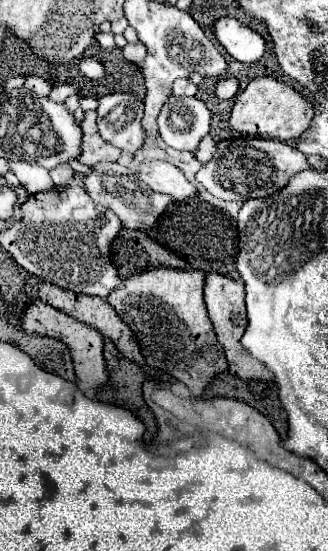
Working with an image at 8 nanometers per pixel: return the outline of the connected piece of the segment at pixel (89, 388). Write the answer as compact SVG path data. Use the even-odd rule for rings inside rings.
M36 300L24 314L22 318L22 326L26 332L36 332L36 334L42 334L42 336L50 336L50 338L56 338L56 340L62 340L70 354L72 354L72 360L74 360L74 370L76 370L76 376L78 376L78 388L88 396L88 398L96 398L98 390L102 386L106 386L108 382L108 370L106 370L106 362L104 362L104 356L102 356L102 348L104 348L104 338L88 324L82 324L78 320L74 320L72 316L64 314L64 312L58 312L56 308L52 308L50 304L44 304L40 300Z

